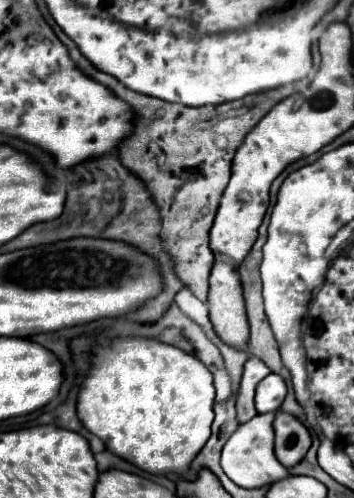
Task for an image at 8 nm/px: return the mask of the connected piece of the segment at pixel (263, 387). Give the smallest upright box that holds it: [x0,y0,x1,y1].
[256,373,286,413]

